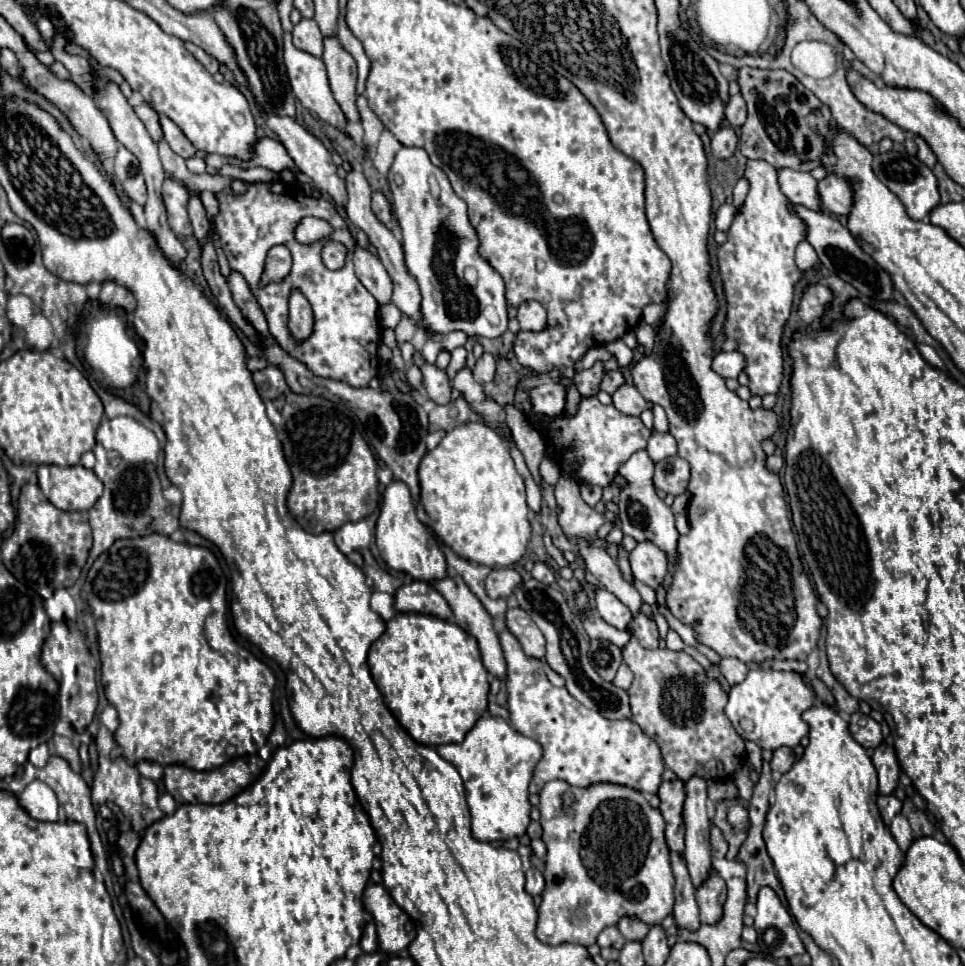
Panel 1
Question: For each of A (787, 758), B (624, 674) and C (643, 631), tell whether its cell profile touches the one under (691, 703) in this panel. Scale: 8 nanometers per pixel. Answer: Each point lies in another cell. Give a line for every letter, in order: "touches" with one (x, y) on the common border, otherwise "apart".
A: apart
B: touches (631, 672)
C: touches (639, 641)

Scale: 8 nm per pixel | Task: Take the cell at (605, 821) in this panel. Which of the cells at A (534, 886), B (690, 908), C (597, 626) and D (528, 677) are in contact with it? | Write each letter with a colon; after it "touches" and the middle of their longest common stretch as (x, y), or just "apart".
A: touches (544, 882)
B: touches (674, 882)
C: apart
D: touches (594, 784)

